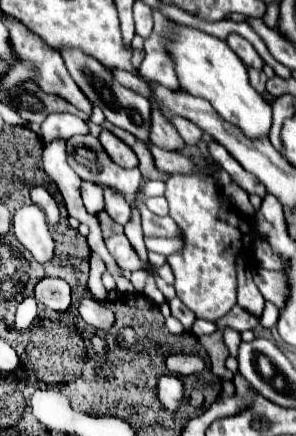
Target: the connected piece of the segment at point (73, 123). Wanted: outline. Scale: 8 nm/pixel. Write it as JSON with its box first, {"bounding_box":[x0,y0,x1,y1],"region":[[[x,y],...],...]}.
{"bounding_box":[39,114,89,142],"region":[[[51,114],[45,118],[45,122],[39,128],[39,138],[43,142],[51,142],[57,138],[69,140],[71,136],[77,134],[89,134],[89,126],[87,122],[83,122],[73,114]]]}

